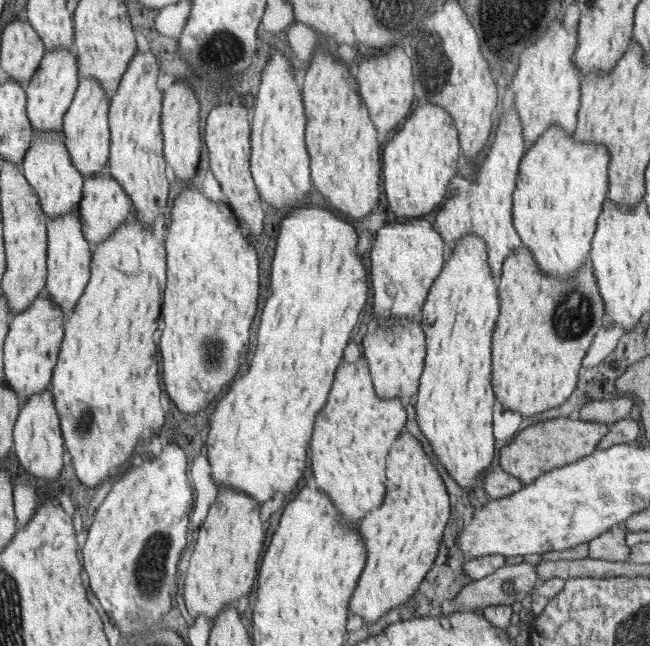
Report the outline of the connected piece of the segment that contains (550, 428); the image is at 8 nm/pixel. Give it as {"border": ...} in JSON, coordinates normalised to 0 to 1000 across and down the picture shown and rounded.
{"border":[[[872,644],[815,658],[792,675],[791,684],[769,695],[769,726],[797,740],[808,751],[815,751],[846,728],[865,726],[912,703],[918,697],[920,686],[935,672],[937,658],[892,647],[878,650]]]}

